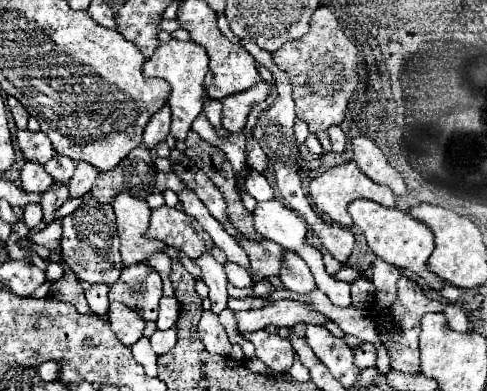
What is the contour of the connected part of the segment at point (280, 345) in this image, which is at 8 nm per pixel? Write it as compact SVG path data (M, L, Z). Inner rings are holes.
M258 330L244 336L256 346L256 356L268 366L274 374L286 374L294 364L294 348L288 338L280 338L278 334L268 334L266 330Z

